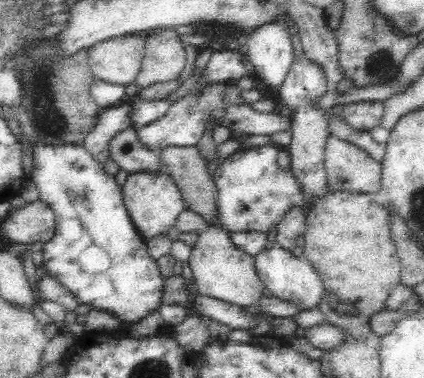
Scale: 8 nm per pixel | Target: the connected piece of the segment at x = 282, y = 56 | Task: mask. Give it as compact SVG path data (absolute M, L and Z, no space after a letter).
M266 23L248 35L245 46L248 49L248 60L254 66L255 79L258 79L265 87L263 91L270 91L270 93L278 91L295 59L292 40L286 28L278 23Z

